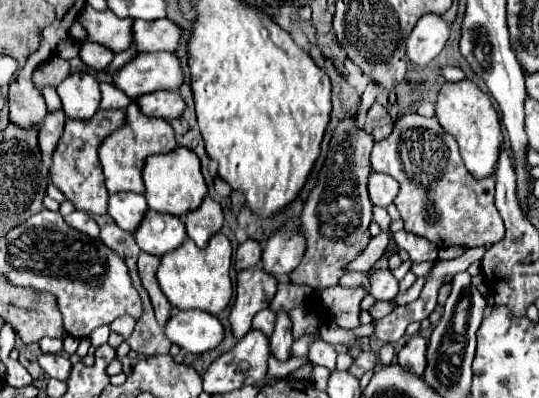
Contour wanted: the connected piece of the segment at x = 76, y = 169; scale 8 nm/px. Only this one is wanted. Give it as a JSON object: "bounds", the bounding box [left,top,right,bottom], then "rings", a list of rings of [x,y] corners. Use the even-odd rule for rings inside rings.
{"bounds":[50,109,126,215],"rings":[[[98,109],[92,119],[66,119],[64,133],[54,149],[52,167],[50,167],[50,181],[64,193],[64,197],[84,213],[106,215],[108,213],[108,191],[102,179],[102,165],[98,159],[100,143],[120,129],[126,123],[126,111],[106,111]]]}

